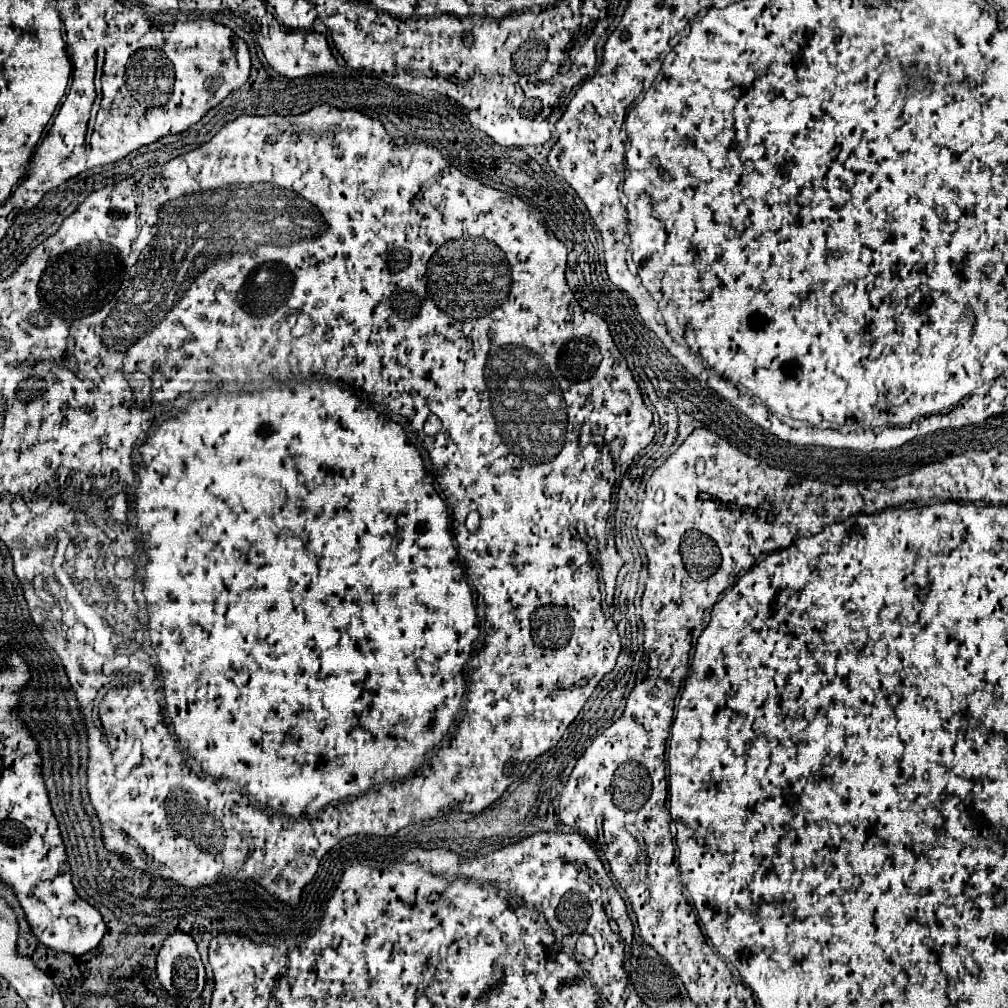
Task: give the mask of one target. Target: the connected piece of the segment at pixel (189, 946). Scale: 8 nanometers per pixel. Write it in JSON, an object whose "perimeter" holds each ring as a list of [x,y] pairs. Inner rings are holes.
{"perimeter":[[[181,930],[167,936],[157,952],[157,978],[173,998],[197,1000],[205,986],[205,968],[195,940]]]}

